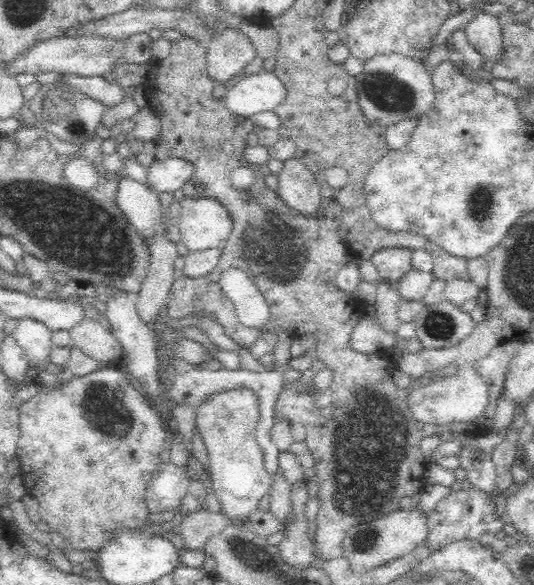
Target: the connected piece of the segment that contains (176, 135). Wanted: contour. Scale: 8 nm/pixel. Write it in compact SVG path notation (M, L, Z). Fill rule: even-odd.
M182 37L182 39L172 42L172 49L169 53L170 55L168 58L166 58L164 61L158 62L158 77L156 77L156 80L145 84L146 94L148 94L148 100L150 100L149 105L155 111L156 115L158 115L161 123L160 135L158 135L156 140L153 142L156 147L154 159L162 161L168 159L168 157L179 157L184 161L189 161L192 163L195 171L191 184L203 184L203 188L201 190L194 190L190 185L186 186L182 188L185 197L210 197L212 199L218 200L230 214L233 226L231 232L226 238L225 244L221 247L220 261L218 262L218 265L208 275L198 278L197 280L186 276L180 276L174 280L171 294L169 295L169 299L165 304L165 307L167 307L167 315L175 319L184 319L184 317L210 317L212 321L216 321L218 325L222 325L224 333L228 335L230 339L233 339L236 343L238 343L238 345L241 345L241 347L247 349L252 347L258 337L260 337L262 333L266 333L266 331L275 334L282 333L283 331L284 333L287 333L293 337L304 335L313 335L313 337L315 337L314 350L316 356L322 363L324 363L325 369L330 369L330 371L334 373L334 380L332 381L330 387L323 392L317 393L318 405L320 405L320 407L324 407L324 409L327 408L328 410L334 410L334 415L332 415L332 419L329 419L328 417L323 417L323 415L320 415L316 409L286 409L286 399L282 399L282 397L280 397L280 399L276 401L274 407L274 422L288 420L288 422L292 423L293 425L301 424L306 429L305 443L307 444L308 449L312 454L312 459L314 460L314 477L316 477L316 485L318 486L318 491L315 496L318 497L318 503L320 504L320 509L318 509L318 515L316 516L316 529L314 534L312 534L312 537L315 538L315 544L313 545L313 557L314 559L321 561L340 557L343 555L342 541L345 538L345 533L348 528L354 527L354 525L360 525L360 523L374 521L388 513L400 510L400 499L402 499L402 497L411 497L411 495L414 495L414 493L418 493L418 491L420 492L420 490L425 486L426 483L424 482L424 477L426 476L428 462L425 460L424 455L422 454L420 445L421 441L425 437L442 434L446 428L440 425L422 424L413 417L413 414L410 412L408 406L408 395L411 393L412 387L407 389L400 389L400 387L396 387L396 383L394 383L394 371L397 370L398 363L397 361L394 361L393 356L390 355L390 351L382 350L378 352L378 354L365 354L358 353L358 351L354 350L354 348L351 346L350 337L352 331L354 331L354 327L356 327L356 324L358 321L360 321L360 319L362 319L362 317L370 314L372 310L366 307L362 301L358 299L358 296L356 296L355 292L350 293L350 295L346 295L346 293L344 293L344 291L342 291L338 285L336 285L336 275L338 275L338 271L340 271L340 269L342 269L342 267L348 263L348 249L346 246L344 246L344 243L342 243L340 235L338 235L338 231L340 231L340 229L338 229L338 225L340 225L342 215L342 208L340 207L340 202L338 199L333 199L329 203L324 219L316 219L315 217L310 219L308 216L304 216L304 214L298 212L298 210L294 211L292 208L288 207L278 197L278 194L265 184L265 177L259 170L260 166L256 165L250 166L254 172L254 180L250 187L248 187L248 189L236 189L236 187L232 185L231 173L237 167L248 166L246 158L244 157L244 149L246 147L246 139L248 135L252 133L255 124L250 118L238 118L238 116L230 113L228 108L225 106L224 99L218 99L212 95L212 89L215 83L207 72L207 51L205 42L192 40L192 37ZM229 267L236 267L246 271L246 273L248 273L248 275L250 275L250 277L253 279L255 286L260 290L260 293L264 296L266 302L268 302L268 307L270 308L270 319L268 319L268 323L263 325L260 329L246 327L240 323L235 311L235 305L220 287L219 279L221 278L222 272Z

